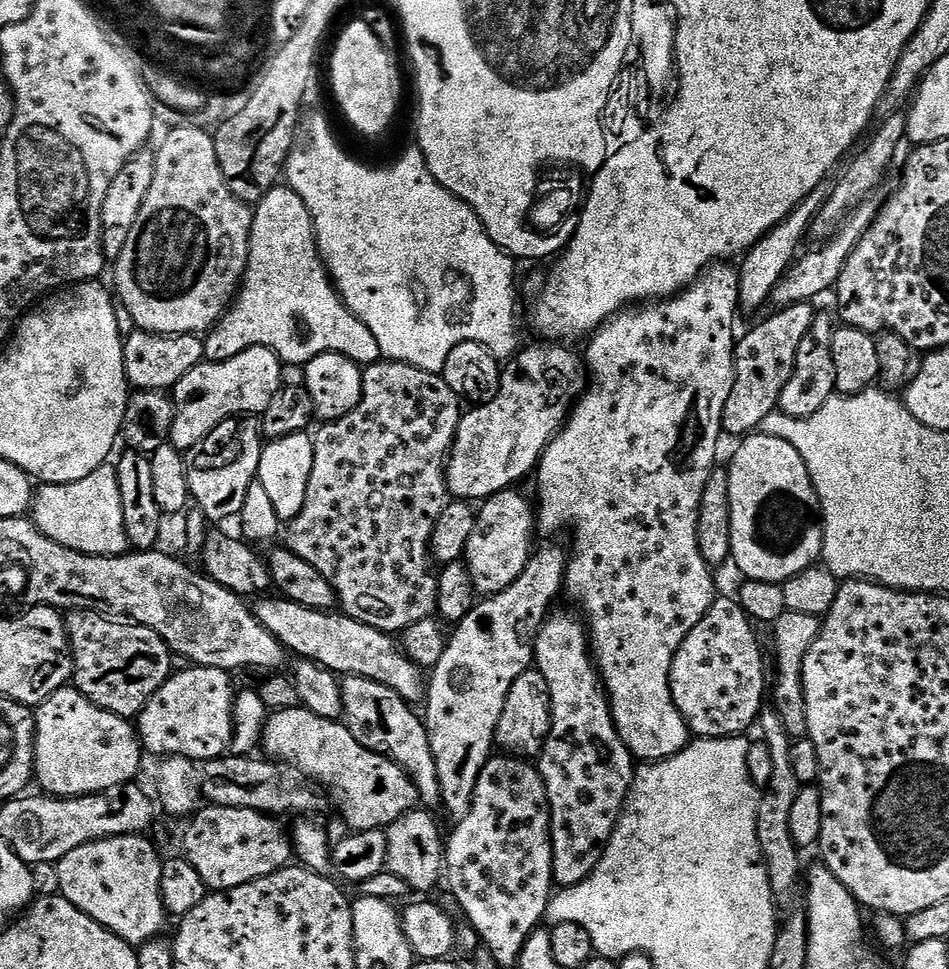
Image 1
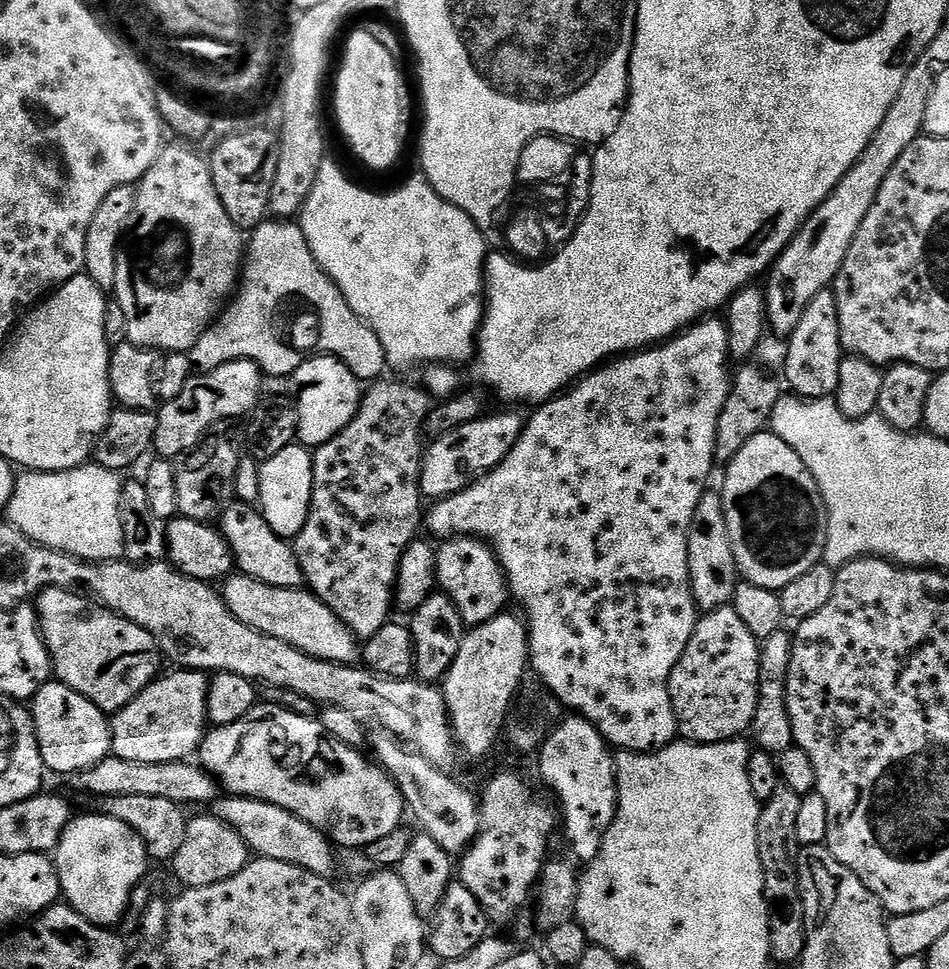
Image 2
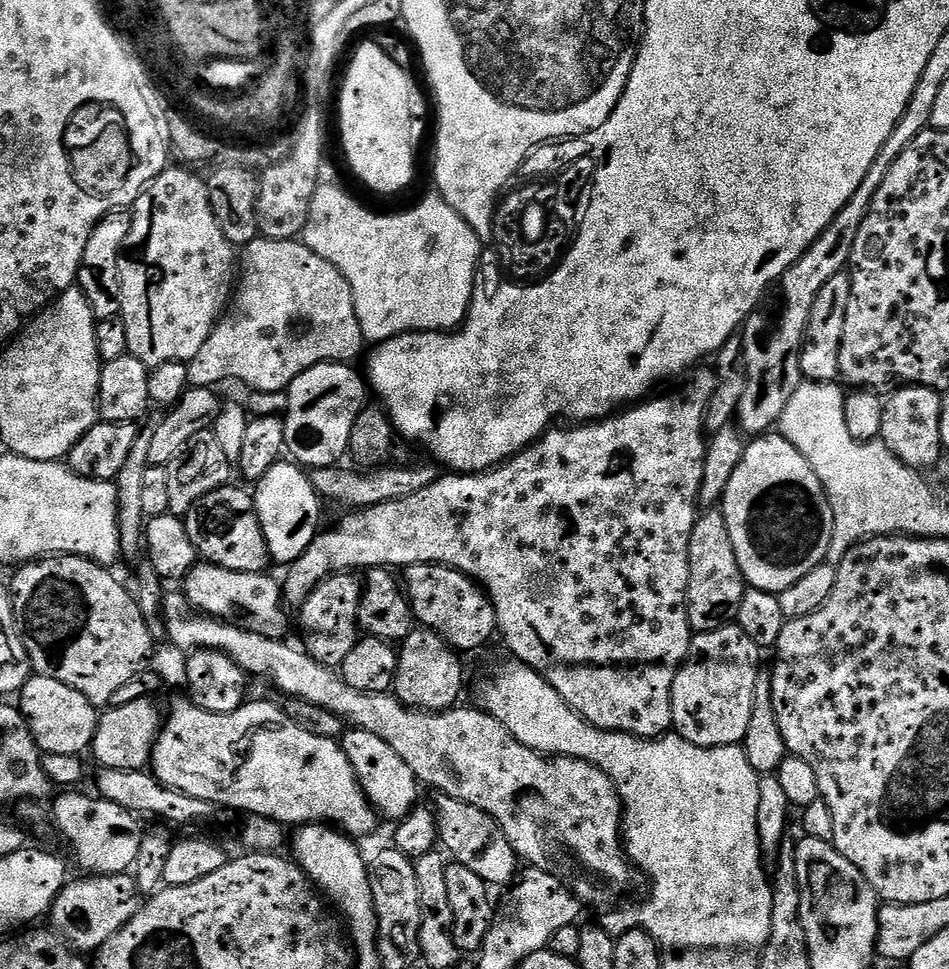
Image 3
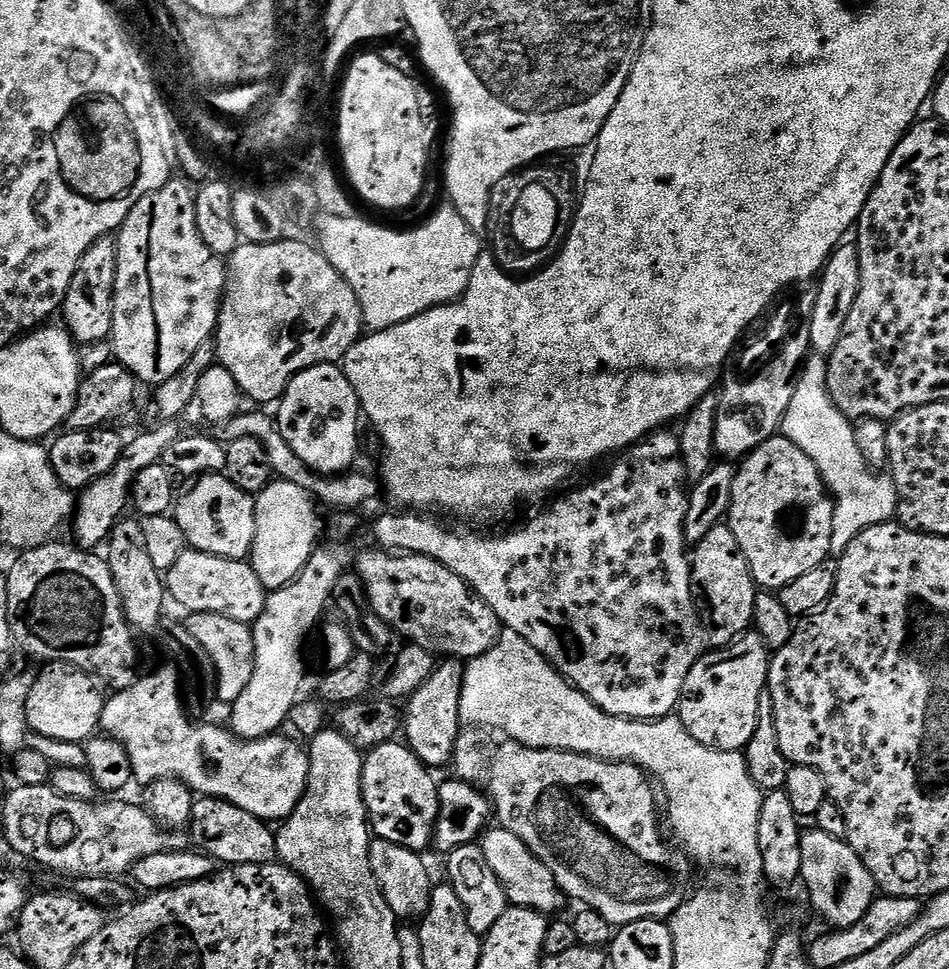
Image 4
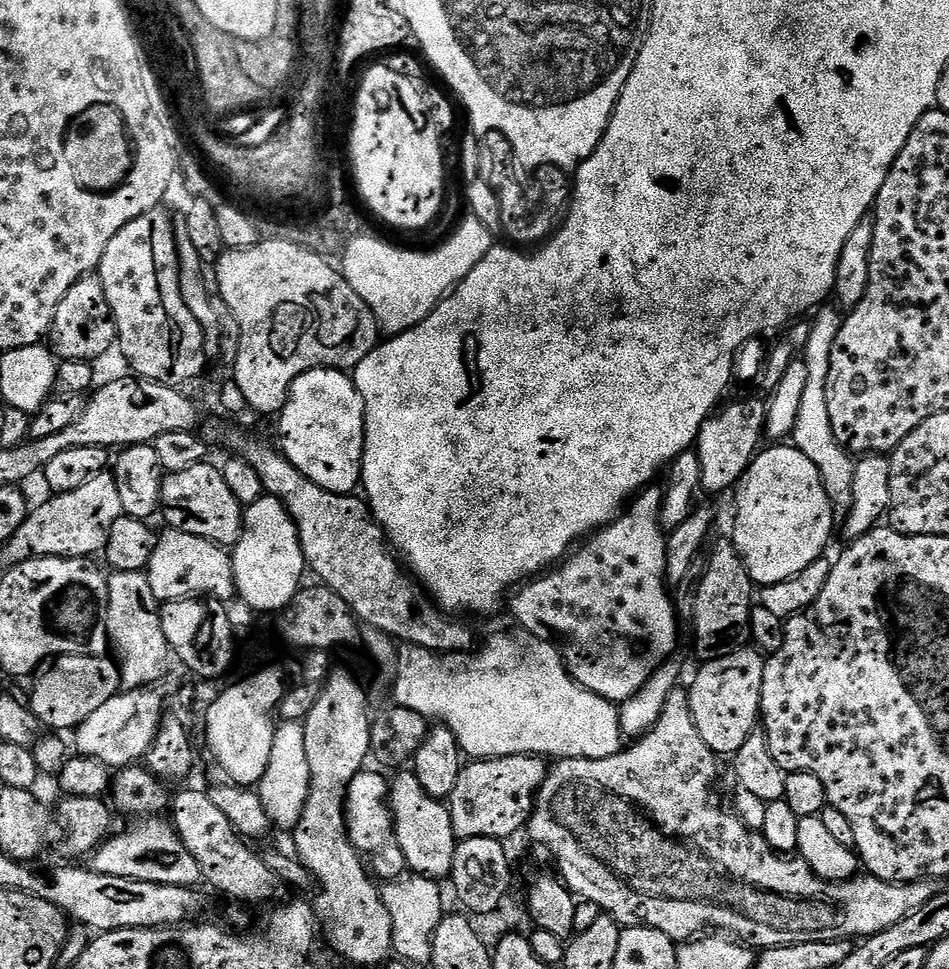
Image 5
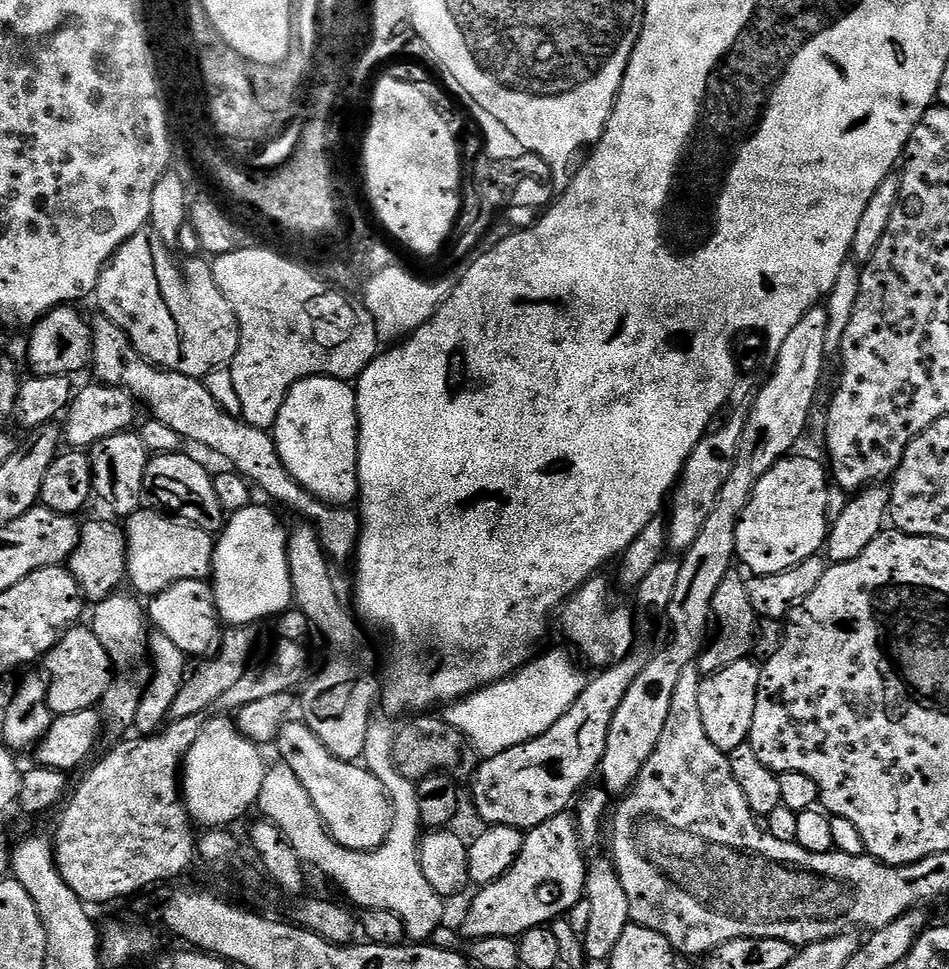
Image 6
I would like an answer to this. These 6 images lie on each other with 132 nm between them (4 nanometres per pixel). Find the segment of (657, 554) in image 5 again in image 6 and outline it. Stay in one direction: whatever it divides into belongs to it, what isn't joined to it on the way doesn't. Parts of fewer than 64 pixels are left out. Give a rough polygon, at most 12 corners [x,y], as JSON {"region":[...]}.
{"region":[[604,574],[559,609],[564,636],[596,666],[633,651],[631,607]]}

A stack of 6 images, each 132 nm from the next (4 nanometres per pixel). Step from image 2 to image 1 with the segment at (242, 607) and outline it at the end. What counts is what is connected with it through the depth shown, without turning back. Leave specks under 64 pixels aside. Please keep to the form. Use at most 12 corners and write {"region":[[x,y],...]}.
{"region":[[276,594],[258,622],[293,657],[390,686],[413,706],[425,673],[395,635]]}

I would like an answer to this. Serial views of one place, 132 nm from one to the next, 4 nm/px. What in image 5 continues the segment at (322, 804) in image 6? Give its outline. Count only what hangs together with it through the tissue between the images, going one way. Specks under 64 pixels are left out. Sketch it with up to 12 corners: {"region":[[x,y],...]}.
{"region":[[361,770],[348,783],[350,842],[379,881],[408,863],[392,821],[390,784]]}

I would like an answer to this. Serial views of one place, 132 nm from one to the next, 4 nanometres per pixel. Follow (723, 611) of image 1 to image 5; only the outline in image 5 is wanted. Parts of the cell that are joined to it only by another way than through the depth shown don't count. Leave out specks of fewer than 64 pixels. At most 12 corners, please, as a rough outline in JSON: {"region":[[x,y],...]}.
{"region":[[741,646],[701,663],[688,697],[717,757],[757,731],[765,663]]}

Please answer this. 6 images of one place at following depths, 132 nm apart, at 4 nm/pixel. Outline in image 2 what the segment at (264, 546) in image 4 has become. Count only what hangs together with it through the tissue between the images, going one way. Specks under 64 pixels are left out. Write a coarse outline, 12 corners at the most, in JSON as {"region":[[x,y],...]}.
{"region":[[297,442],[259,465],[258,507],[289,542],[306,526],[312,452]]}

